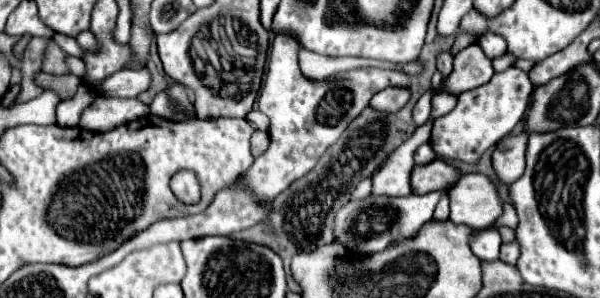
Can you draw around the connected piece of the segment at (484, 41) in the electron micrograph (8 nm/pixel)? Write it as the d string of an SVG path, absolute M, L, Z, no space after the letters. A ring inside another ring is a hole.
M487 32L479 38L479 45L485 54L491 58L497 58L507 51L506 41L499 35Z

